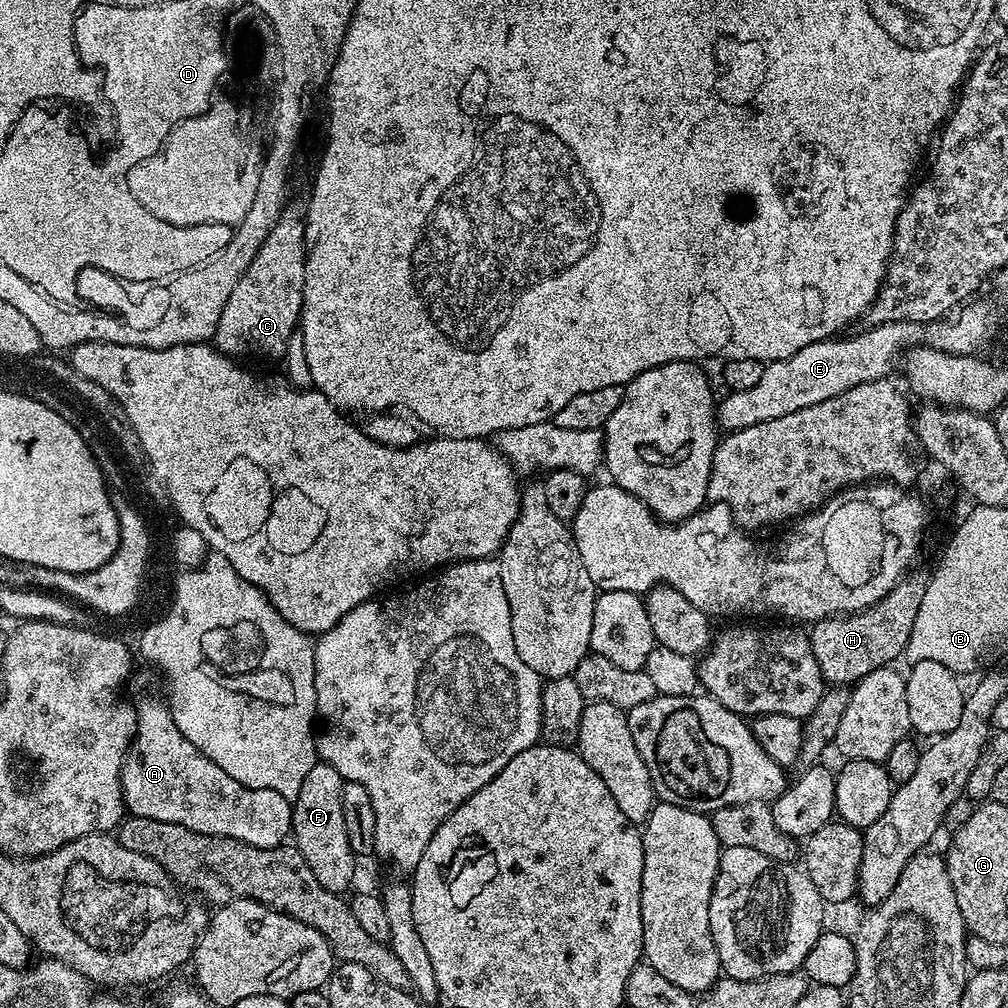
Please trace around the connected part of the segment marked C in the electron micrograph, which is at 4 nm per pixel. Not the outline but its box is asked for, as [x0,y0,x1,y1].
[214,206,306,361]

